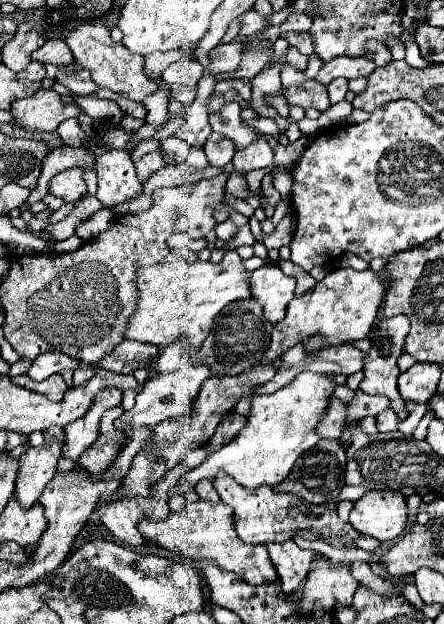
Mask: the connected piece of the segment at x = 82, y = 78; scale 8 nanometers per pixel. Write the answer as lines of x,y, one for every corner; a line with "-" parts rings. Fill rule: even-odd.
80,69
76,75
66,75
66,73
62,73
60,77
58,77
58,83
62,83
62,85
66,85
70,91
74,91
76,95
90,95
90,93
94,93
96,89
98,89
98,85
90,79
90,71
86,71
86,69

